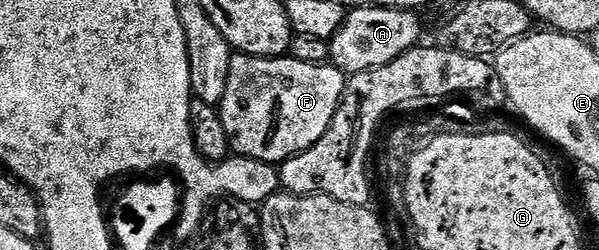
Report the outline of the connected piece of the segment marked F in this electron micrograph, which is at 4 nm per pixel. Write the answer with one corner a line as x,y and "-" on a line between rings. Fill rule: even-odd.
291,54
282,56
233,55
230,62
230,78
226,82
226,94
218,105
220,120
228,130
230,148
237,156
249,156
277,166
304,152
329,135
328,127
340,108
344,96
346,74
335,63
315,64
295,60

